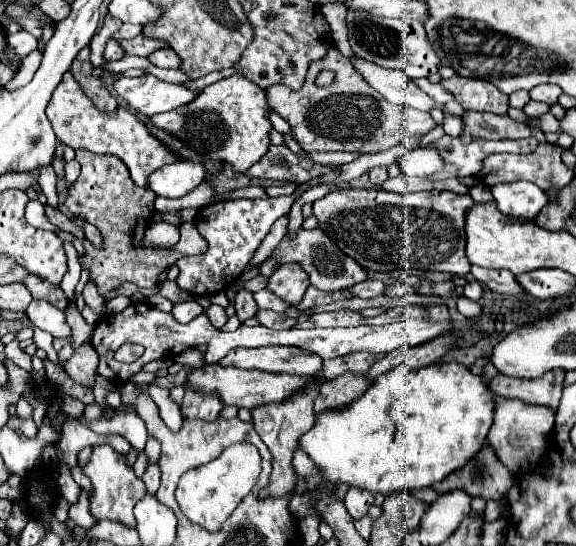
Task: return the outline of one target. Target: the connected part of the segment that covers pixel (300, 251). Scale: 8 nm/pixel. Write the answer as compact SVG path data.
M300 229L296 235L286 233L284 239L280 241L280 245L272 251L272 259L276 261L276 267L284 265L284 263L298 263L306 273L308 279L314 287L322 289L322 291L340 291L340 289L348 289L360 281L366 281L366 271L350 257L346 257L346 253L342 253L338 249L338 245L334 245L334 241L330 237L326 237L326 233L322 233L322 229Z

